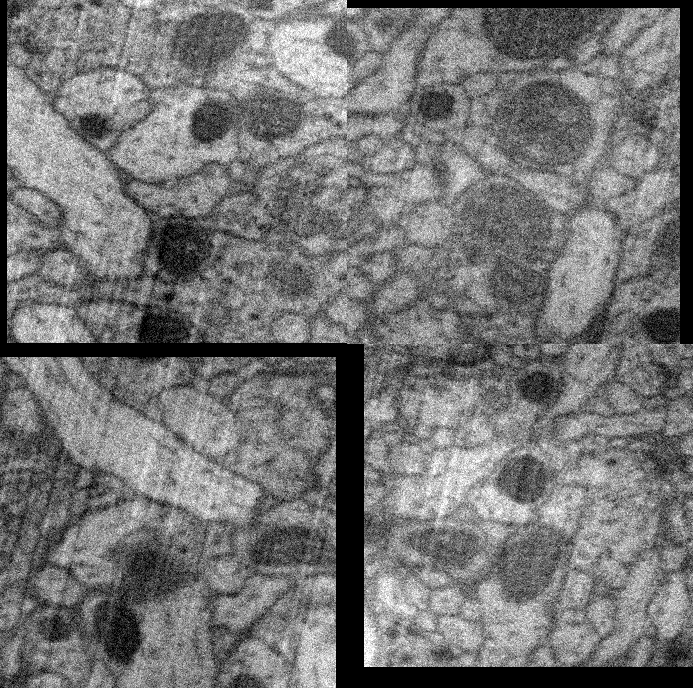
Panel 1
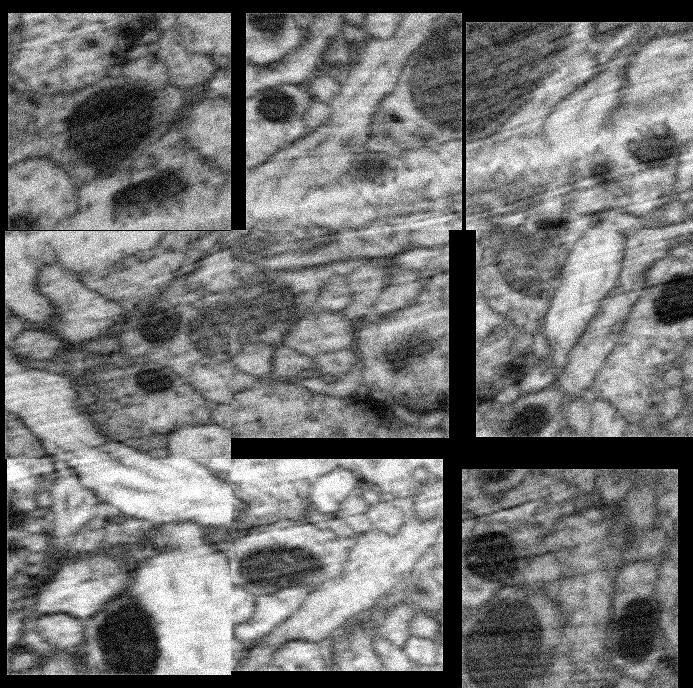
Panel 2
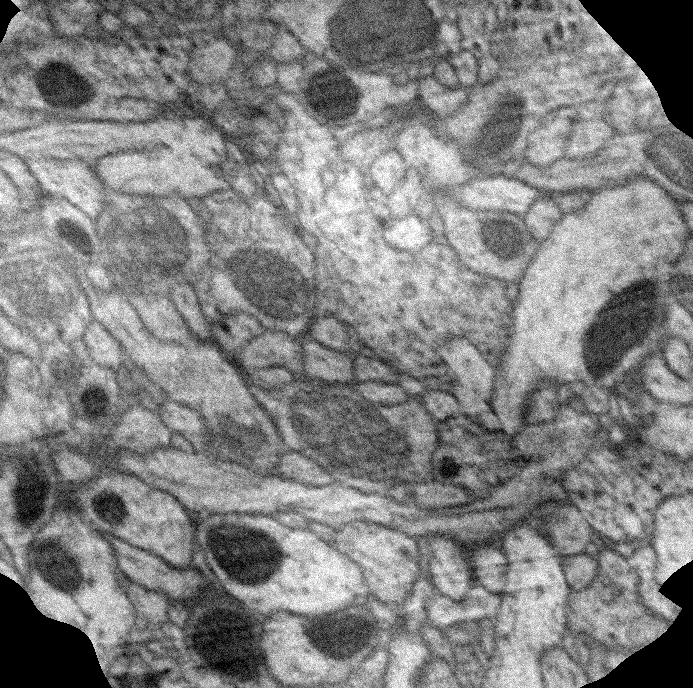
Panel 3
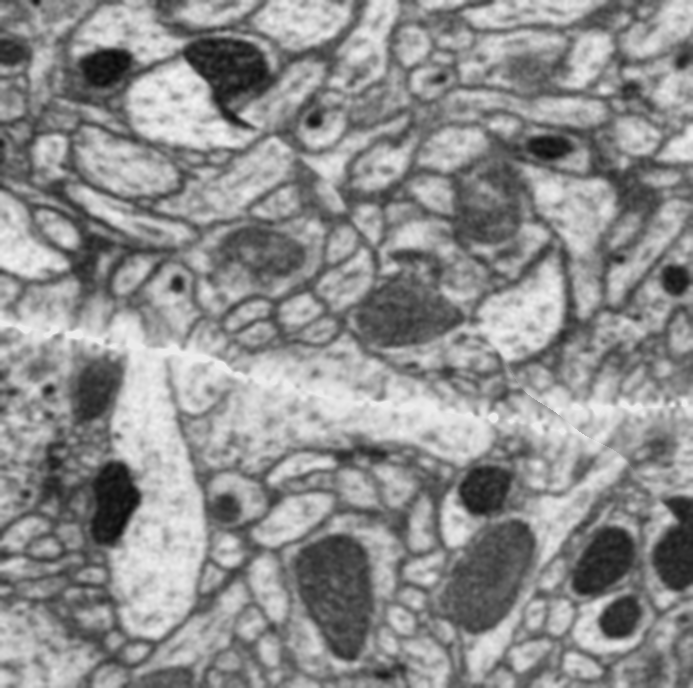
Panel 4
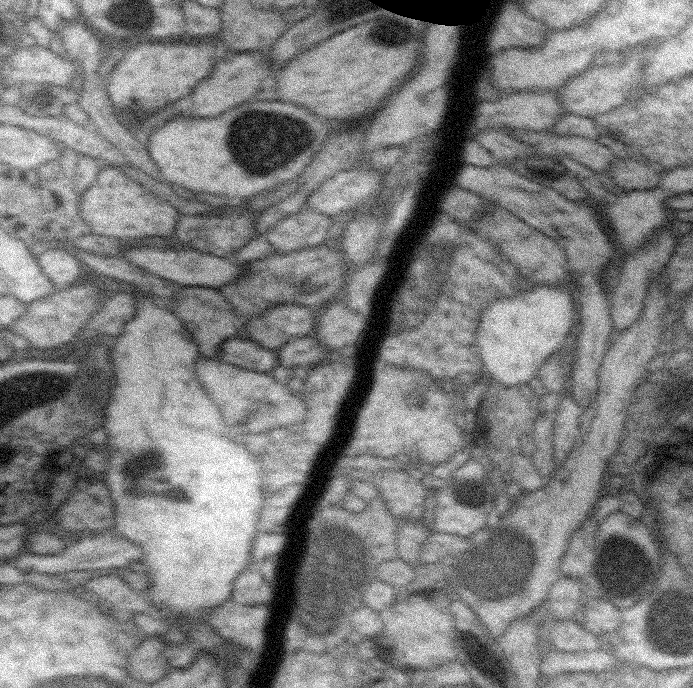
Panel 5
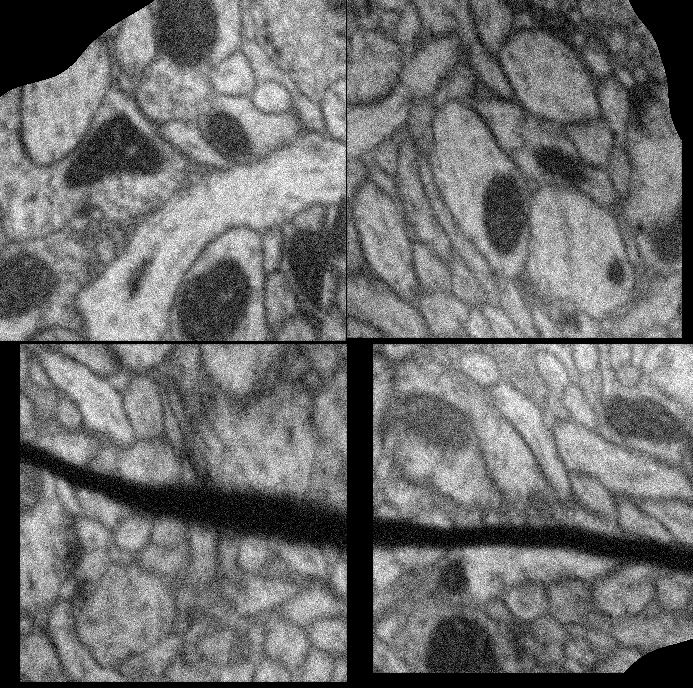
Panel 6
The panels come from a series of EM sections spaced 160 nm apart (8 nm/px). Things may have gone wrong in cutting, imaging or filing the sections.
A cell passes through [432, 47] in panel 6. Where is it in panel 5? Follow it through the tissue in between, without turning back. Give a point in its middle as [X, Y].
[186, 485]

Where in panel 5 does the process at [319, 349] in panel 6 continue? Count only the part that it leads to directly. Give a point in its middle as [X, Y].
[339, 326]

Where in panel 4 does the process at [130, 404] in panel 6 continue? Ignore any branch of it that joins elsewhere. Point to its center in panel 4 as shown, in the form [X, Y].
[233, 499]

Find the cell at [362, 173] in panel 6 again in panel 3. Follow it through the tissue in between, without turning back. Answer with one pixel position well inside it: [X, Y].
[479, 459]

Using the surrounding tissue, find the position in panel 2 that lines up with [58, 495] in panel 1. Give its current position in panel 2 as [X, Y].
[64, 530]

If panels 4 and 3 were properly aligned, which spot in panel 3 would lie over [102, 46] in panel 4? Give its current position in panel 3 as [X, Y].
[308, 654]

